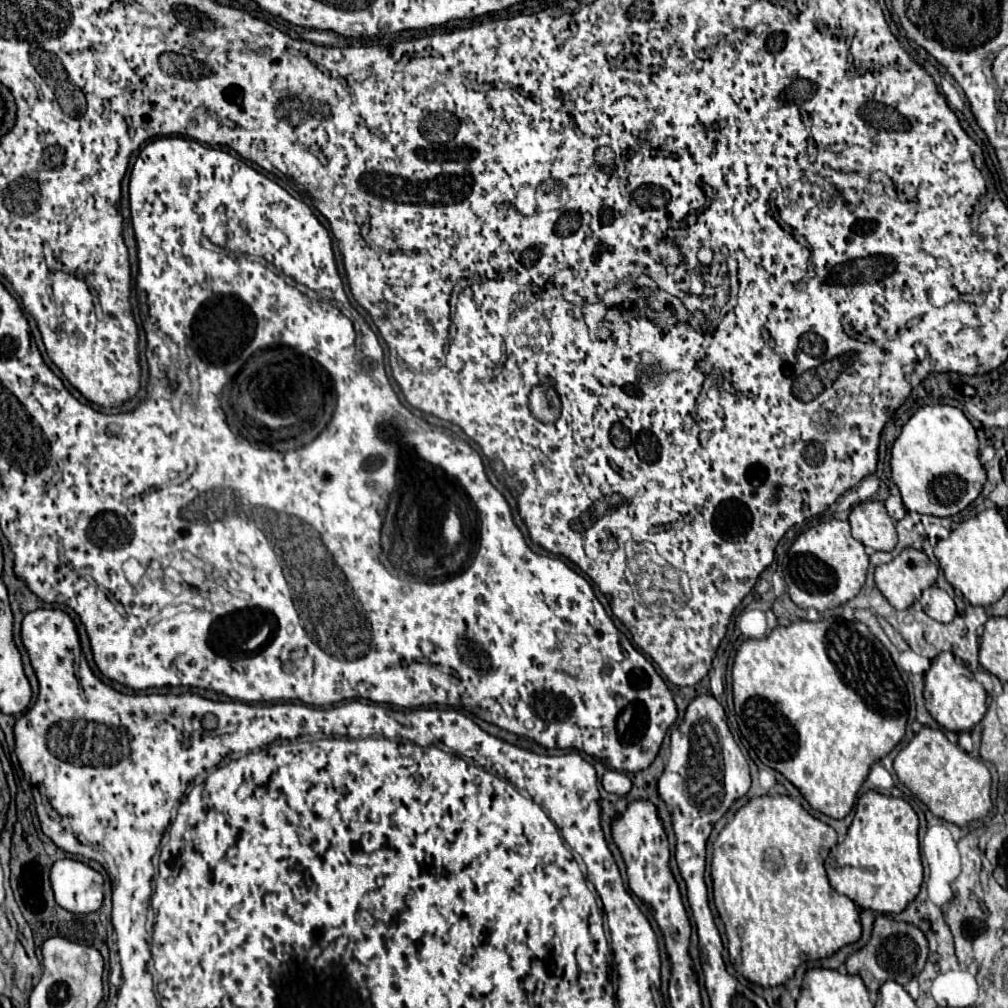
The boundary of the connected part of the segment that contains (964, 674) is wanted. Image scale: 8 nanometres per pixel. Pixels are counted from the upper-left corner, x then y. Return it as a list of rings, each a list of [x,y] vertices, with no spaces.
[[[943,652],[931,662],[929,672],[925,674],[923,698],[925,698],[925,706],[927,706],[929,714],[935,718],[935,722],[949,732],[971,730],[975,724],[981,722],[981,718],[987,712],[987,692],[985,692],[983,684],[979,684],[973,678],[971,670],[967,670],[961,662],[957,664],[957,660],[951,652]]]

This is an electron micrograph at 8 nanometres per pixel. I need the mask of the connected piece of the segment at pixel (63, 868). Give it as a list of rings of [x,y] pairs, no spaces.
[[[73,858],[57,860],[51,868],[51,886],[57,904],[73,914],[91,914],[99,910],[103,904],[103,876],[81,860],[73,860]]]

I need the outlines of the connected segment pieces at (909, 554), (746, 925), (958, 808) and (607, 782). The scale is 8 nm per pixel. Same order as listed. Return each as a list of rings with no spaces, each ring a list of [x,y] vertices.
[[[905,548],[893,562],[875,570],[875,584],[887,602],[897,610],[907,610],[919,600],[921,592],[937,580],[937,564],[925,552]]]
[[[789,796],[753,798],[721,830],[713,844],[713,898],[729,940],[729,960],[749,982],[775,988],[793,978],[795,970],[807,960],[833,956],[847,944],[861,938],[859,908],[847,896],[835,892],[825,872],[825,858],[837,844],[837,834],[825,822],[813,818],[799,802]]]
[[[923,726],[921,732],[899,752],[893,762],[899,780],[931,810],[933,816],[957,824],[959,828],[967,826],[973,820],[985,818],[991,804],[991,774],[981,760],[973,760],[957,744],[949,742],[941,730]]]
[[[607,770],[601,778],[601,784],[607,792],[619,794],[619,796],[627,794],[627,790],[631,786],[631,782],[627,782],[627,776],[623,772],[617,772],[617,770]]]

